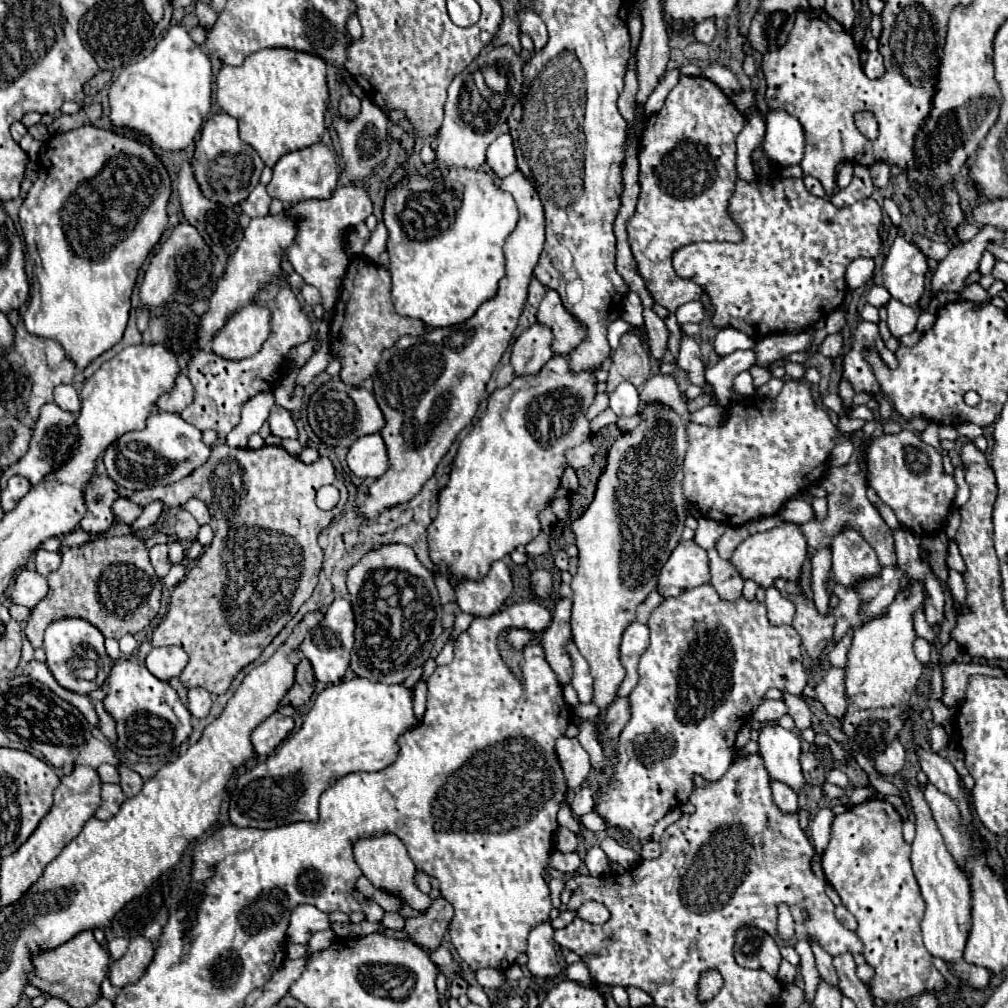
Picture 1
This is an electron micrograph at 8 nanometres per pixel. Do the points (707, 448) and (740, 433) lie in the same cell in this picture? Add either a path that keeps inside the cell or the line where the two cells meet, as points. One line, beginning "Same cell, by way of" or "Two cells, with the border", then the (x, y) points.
Same cell, by way of (727, 437)

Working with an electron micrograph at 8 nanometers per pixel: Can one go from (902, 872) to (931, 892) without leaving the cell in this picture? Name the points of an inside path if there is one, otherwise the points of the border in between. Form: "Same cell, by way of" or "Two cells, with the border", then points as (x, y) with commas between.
Two cells, with the border (911, 844), (912, 869), (918, 880), (921, 898), (924, 902), (925, 915), (921, 922), (921, 932), (924, 945), (933, 957)

